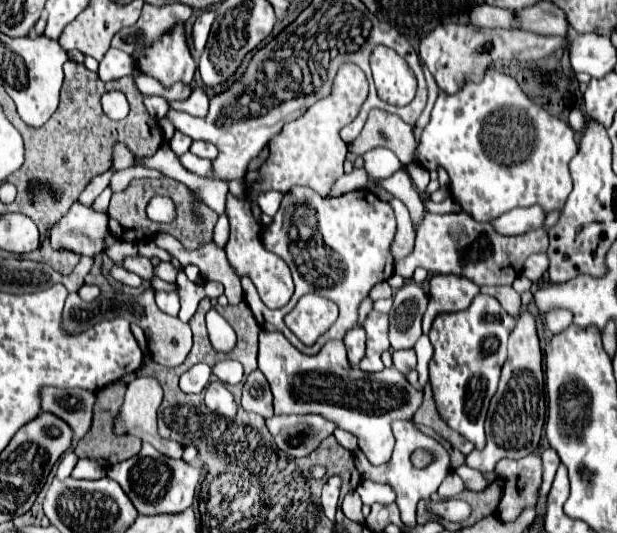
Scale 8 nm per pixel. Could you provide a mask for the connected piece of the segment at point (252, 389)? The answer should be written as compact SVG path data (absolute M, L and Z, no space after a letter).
M260 369L252 371L242 387L242 401L240 405L244 411L258 413L262 417L272 417L272 392L266 377Z

